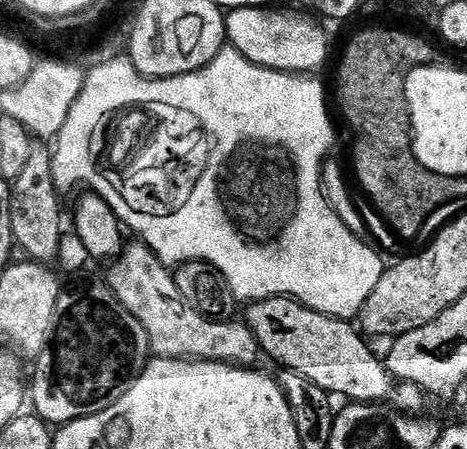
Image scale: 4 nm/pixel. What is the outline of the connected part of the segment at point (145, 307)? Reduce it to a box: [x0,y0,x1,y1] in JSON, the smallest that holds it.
[108,242,260,366]

